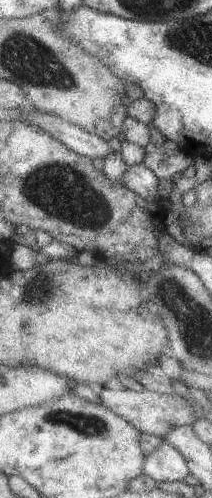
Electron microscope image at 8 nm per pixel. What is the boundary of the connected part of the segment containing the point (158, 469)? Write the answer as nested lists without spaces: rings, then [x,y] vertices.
[[[162,439],[161,445],[145,456],[142,473],[156,482],[181,482],[190,471],[182,453]]]

